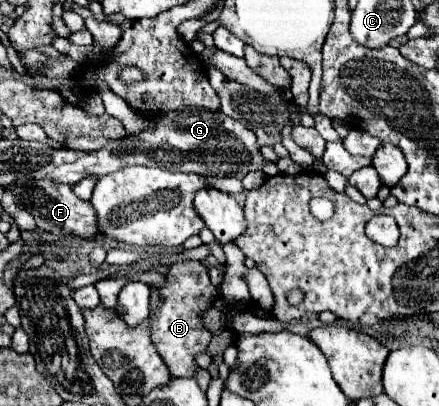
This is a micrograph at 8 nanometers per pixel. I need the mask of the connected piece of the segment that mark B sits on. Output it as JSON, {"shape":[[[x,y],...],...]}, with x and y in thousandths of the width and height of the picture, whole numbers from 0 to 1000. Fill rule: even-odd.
{"shape":[[[419,640],[387,655],[378,675],[378,709],[360,714],[369,749],[360,764],[346,764],[346,842],[360,857],[360,872],[383,892],[392,926],[437,931],[451,911],[446,877],[469,862],[483,823],[465,808],[456,773],[483,754],[483,739],[497,729],[497,714],[474,690],[474,665],[446,640]]]}

